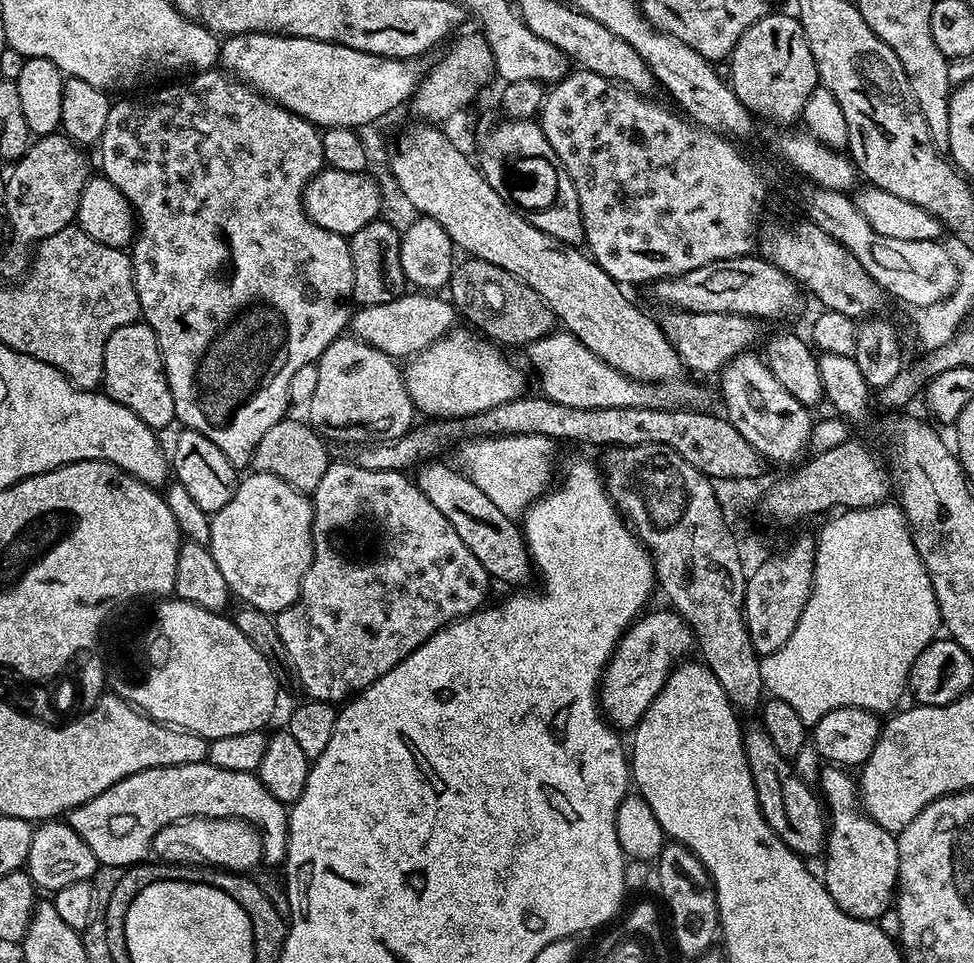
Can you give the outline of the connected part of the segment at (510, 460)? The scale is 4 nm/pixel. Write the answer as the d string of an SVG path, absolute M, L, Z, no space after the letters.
M546 435L483 436L459 447L461 471L471 478L502 514L518 520L533 501L549 491L557 443Z

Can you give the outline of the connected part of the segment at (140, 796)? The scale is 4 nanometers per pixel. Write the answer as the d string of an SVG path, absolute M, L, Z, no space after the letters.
M205 762L130 774L122 782L114 782L110 790L102 790L98 798L90 798L82 807L73 808L67 813L66 823L94 850L96 861L123 870L145 863L152 852L155 835L171 823L192 816L240 819L252 824L263 836L263 863L283 865L288 854L288 813L286 805L266 790L256 772L222 770Z

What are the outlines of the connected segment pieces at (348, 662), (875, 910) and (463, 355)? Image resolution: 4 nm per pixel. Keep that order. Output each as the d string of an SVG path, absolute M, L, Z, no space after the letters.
M345 462L345 464L329 463L326 474L322 474L322 482L318 482L315 492L310 496L312 502L312 561L306 570L306 578L302 578L302 586L296 601L286 610L275 613L278 638L282 638L282 646L286 646L287 663L292 664L296 671L296 680L304 687L304 696L309 700L326 700L329 702L344 702L370 687L382 674L394 670L402 658L409 656L414 649L422 646L445 624L470 616L473 612L485 607L488 596L490 577L488 572L470 554L470 546L458 538L454 526L446 522L442 510L422 494L415 479L409 478L403 472L387 472L386 470L362 470L362 466Z
M828 766L819 774L818 788L830 815L822 879L830 898L846 914L876 922L887 908L893 907L898 892L900 863L896 836L868 817L858 795L857 781L843 771L847 772L840 766Z
M453 330L438 342L422 350L417 356L411 357L403 369L406 390L412 399L412 407L417 413L425 412L428 418L455 418L473 416L482 410L490 410L494 406L502 406L511 400L525 395L524 372L512 360L503 356L495 343L489 342L483 335L475 331L460 332Z

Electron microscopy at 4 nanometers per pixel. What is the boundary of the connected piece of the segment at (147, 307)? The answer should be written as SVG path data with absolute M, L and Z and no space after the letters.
M200 70L193 76L196 77L185 84L172 84L149 96L136 96L133 100L120 98L113 103L98 145L99 171L132 203L138 217L138 231L130 245L134 286L138 290L143 323L149 324L158 338L170 394L174 398L176 420L184 423L185 429L210 438L236 469L244 470L251 465L262 434L285 419L287 412L284 411L290 408L290 378L294 378L300 367L317 363L326 346L349 327L354 311L354 266L347 239L314 222L304 209L304 188L325 167L321 129L227 71Z

